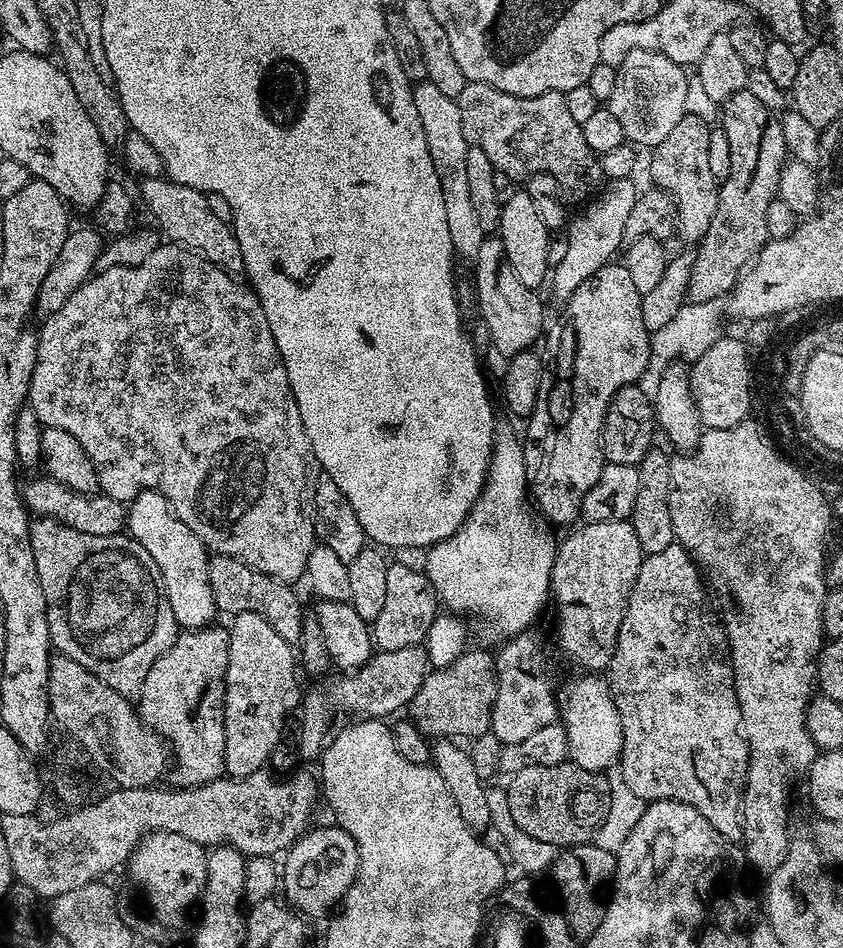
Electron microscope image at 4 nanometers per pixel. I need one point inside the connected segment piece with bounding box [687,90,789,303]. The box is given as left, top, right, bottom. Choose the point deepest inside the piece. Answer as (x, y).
(738, 232)

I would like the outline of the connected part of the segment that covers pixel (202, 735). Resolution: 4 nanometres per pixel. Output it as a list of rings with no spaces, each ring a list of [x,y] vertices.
[[[224,626],[216,627],[181,631],[174,646],[170,646],[154,666],[150,666],[150,674],[146,674],[146,682],[138,697],[140,719],[167,743],[174,768],[176,764],[176,776],[180,779],[177,781],[184,786],[209,784],[211,780],[221,779],[224,772],[224,679],[228,661],[228,630]]]

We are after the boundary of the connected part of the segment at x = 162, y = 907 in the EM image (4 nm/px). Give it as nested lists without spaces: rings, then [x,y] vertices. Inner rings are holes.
[[[149,832],[133,849],[126,861],[132,880],[144,891],[152,916],[164,928],[176,928],[184,920],[188,907],[204,895],[206,882],[205,845],[177,832]]]

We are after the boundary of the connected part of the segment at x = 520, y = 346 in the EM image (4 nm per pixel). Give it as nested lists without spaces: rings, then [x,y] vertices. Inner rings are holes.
[[[485,235],[481,248],[474,261],[476,267],[476,304],[480,307],[480,316],[484,319],[484,328],[492,339],[492,344],[504,358],[527,352],[532,344],[544,332],[544,304],[535,287],[526,282],[518,274],[514,274],[514,266],[510,266],[510,258],[506,258],[506,246],[499,235]]]

